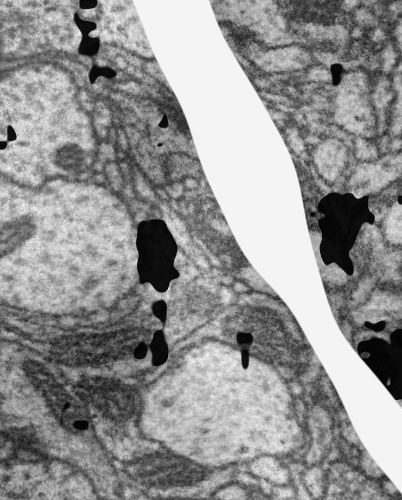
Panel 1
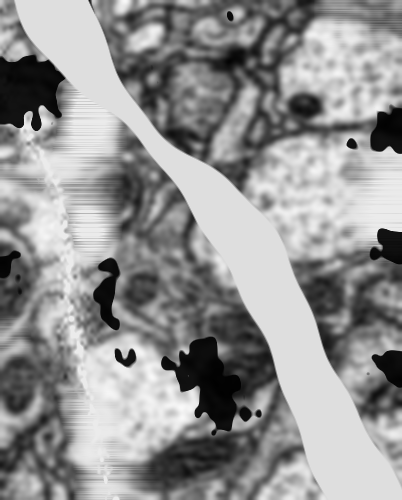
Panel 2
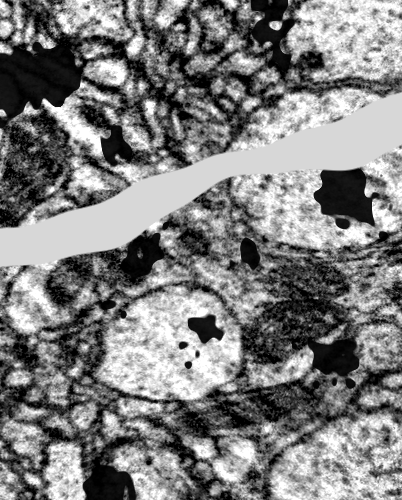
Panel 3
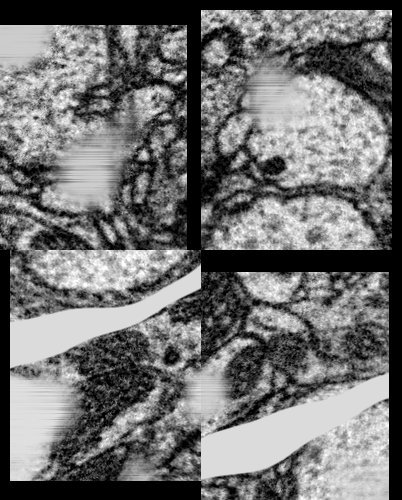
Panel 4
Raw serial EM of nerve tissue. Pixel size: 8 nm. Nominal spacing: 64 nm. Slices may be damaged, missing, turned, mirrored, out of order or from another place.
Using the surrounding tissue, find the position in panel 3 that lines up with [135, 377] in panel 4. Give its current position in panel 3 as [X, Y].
[327, 310]

